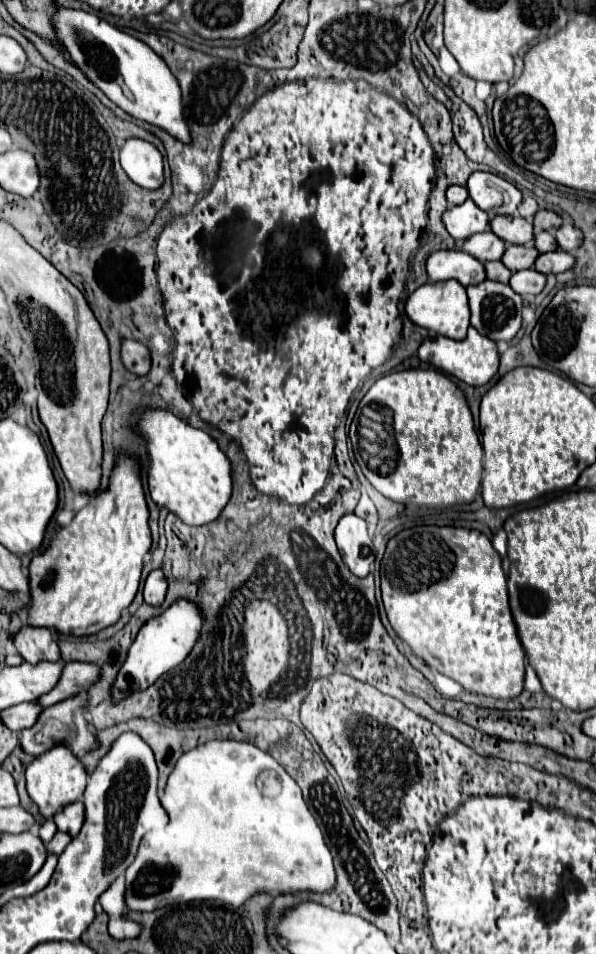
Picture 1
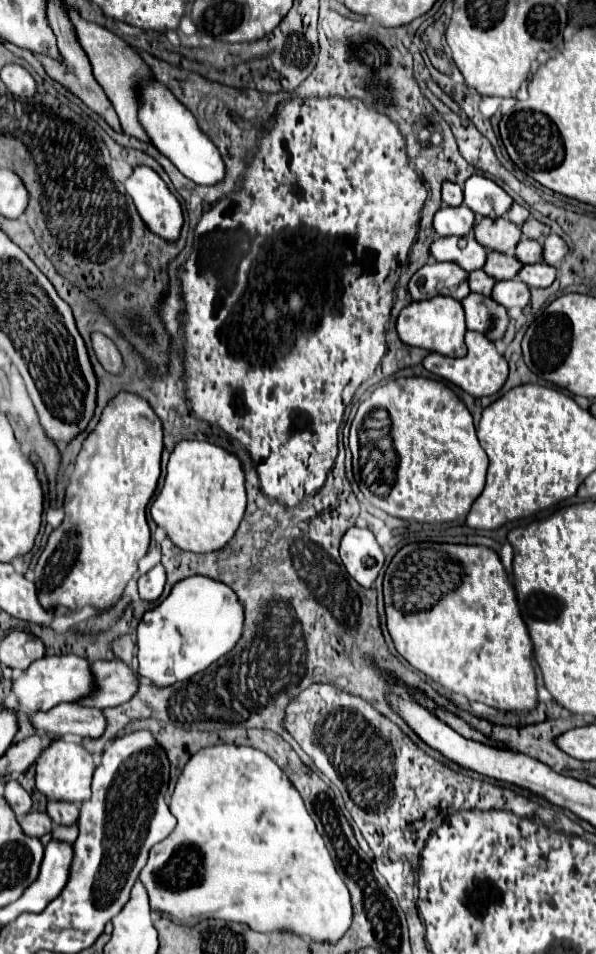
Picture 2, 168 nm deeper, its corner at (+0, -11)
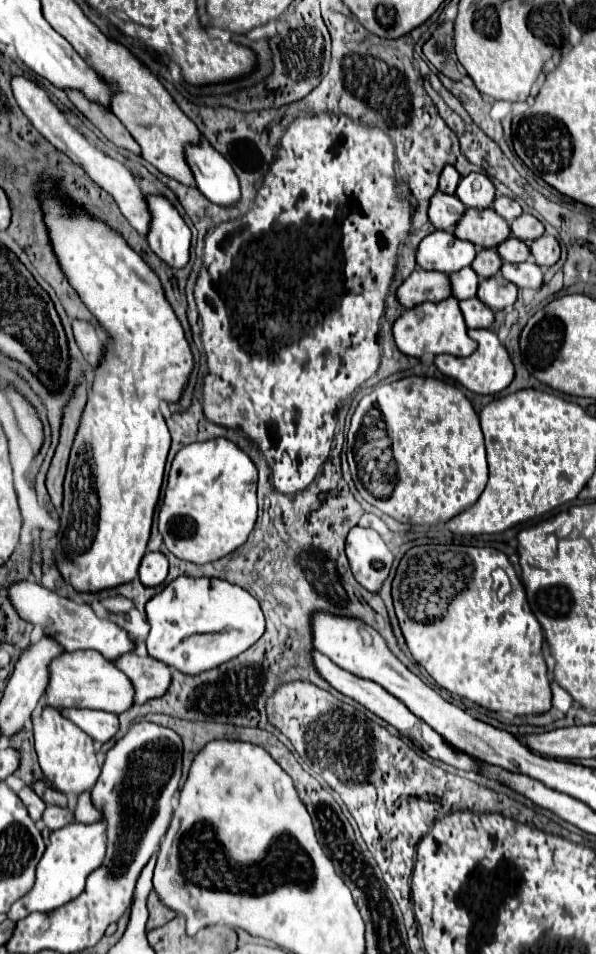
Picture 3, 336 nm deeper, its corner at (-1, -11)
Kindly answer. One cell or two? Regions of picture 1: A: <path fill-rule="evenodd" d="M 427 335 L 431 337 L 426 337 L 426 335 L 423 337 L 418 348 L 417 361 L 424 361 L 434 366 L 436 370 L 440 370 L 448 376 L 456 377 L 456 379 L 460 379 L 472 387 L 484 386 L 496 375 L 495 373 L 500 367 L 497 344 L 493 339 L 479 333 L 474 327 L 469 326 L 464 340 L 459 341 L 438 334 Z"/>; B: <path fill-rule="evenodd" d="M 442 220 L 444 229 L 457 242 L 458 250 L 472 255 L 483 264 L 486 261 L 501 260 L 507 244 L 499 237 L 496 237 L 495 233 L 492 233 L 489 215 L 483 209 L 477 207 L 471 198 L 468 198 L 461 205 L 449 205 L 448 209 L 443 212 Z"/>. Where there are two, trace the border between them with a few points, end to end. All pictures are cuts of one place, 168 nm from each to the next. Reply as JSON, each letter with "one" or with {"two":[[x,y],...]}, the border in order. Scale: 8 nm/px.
{"A":"one","B":{"two":[[490,230],[476,232],[457,243]]}}

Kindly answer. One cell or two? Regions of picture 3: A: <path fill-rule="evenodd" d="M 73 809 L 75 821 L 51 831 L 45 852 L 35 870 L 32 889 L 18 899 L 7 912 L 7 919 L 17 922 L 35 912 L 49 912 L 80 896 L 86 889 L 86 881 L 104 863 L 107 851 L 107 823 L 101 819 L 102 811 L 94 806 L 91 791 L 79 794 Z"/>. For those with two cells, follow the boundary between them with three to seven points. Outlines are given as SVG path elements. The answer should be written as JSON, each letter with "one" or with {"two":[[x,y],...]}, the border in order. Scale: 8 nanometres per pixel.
{"A":{"two":[[100,819],[92,823],[74,821]]}}

